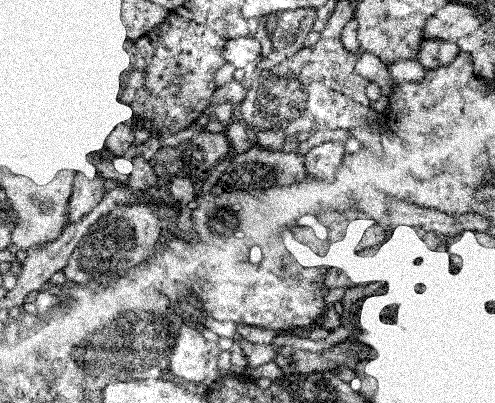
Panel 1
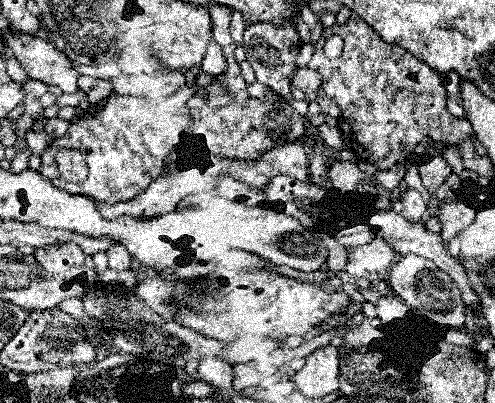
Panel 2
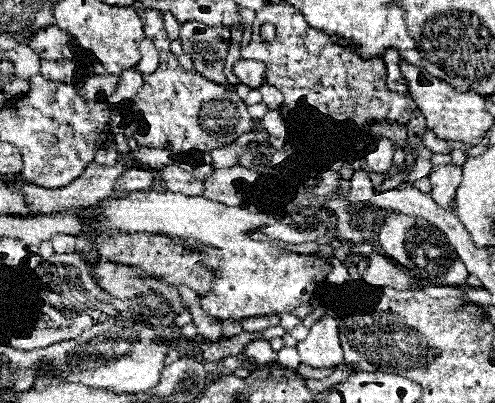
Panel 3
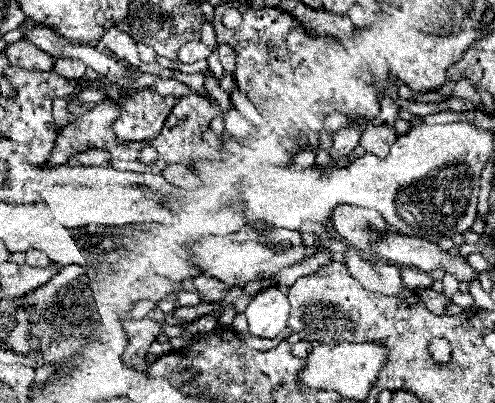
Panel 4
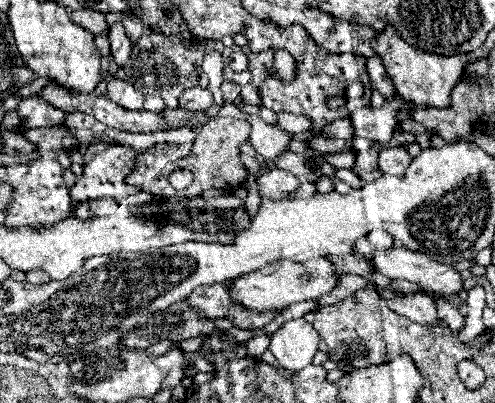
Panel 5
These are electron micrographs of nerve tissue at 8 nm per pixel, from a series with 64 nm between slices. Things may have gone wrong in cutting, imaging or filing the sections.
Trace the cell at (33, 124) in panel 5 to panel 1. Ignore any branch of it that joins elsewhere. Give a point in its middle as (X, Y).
(434, 53)

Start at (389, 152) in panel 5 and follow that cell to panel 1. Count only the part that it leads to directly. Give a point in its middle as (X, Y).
(87, 190)

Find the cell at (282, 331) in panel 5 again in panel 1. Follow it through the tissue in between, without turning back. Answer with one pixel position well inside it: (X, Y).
(195, 361)

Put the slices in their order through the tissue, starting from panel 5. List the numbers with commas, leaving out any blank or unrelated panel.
5, 4, 2, 3, 1

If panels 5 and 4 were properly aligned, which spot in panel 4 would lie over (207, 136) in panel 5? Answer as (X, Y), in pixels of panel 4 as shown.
(177, 115)

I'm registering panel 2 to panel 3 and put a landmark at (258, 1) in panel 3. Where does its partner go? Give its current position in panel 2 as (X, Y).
(328, 13)

